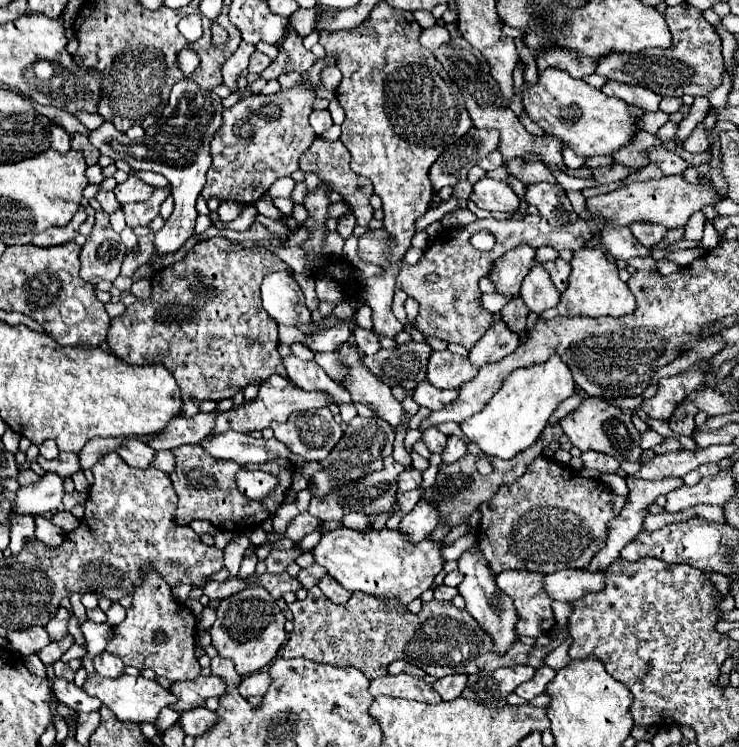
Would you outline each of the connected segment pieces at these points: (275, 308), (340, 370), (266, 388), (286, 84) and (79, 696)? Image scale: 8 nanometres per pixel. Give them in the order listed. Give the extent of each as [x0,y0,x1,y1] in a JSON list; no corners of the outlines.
[[261,271,313,325],[313,353,347,383],[209,375,331,437],[277,72,301,89],[53,679,103,711]]

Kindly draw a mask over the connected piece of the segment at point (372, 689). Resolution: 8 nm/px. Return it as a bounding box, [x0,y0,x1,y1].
[369,673,441,703]

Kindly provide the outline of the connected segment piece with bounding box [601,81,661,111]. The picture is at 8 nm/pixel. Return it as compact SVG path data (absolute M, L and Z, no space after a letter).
M607 81L601 91L605 95L609 95L609 97L623 99L629 105L635 105L635 107L639 107L643 111L657 111L659 101L661 101L661 97L657 93L649 91L649 89L635 87L635 85L621 85L621 83L615 83L615 81Z

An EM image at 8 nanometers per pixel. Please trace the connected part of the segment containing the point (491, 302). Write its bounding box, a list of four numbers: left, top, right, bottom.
[483,293,511,313]

